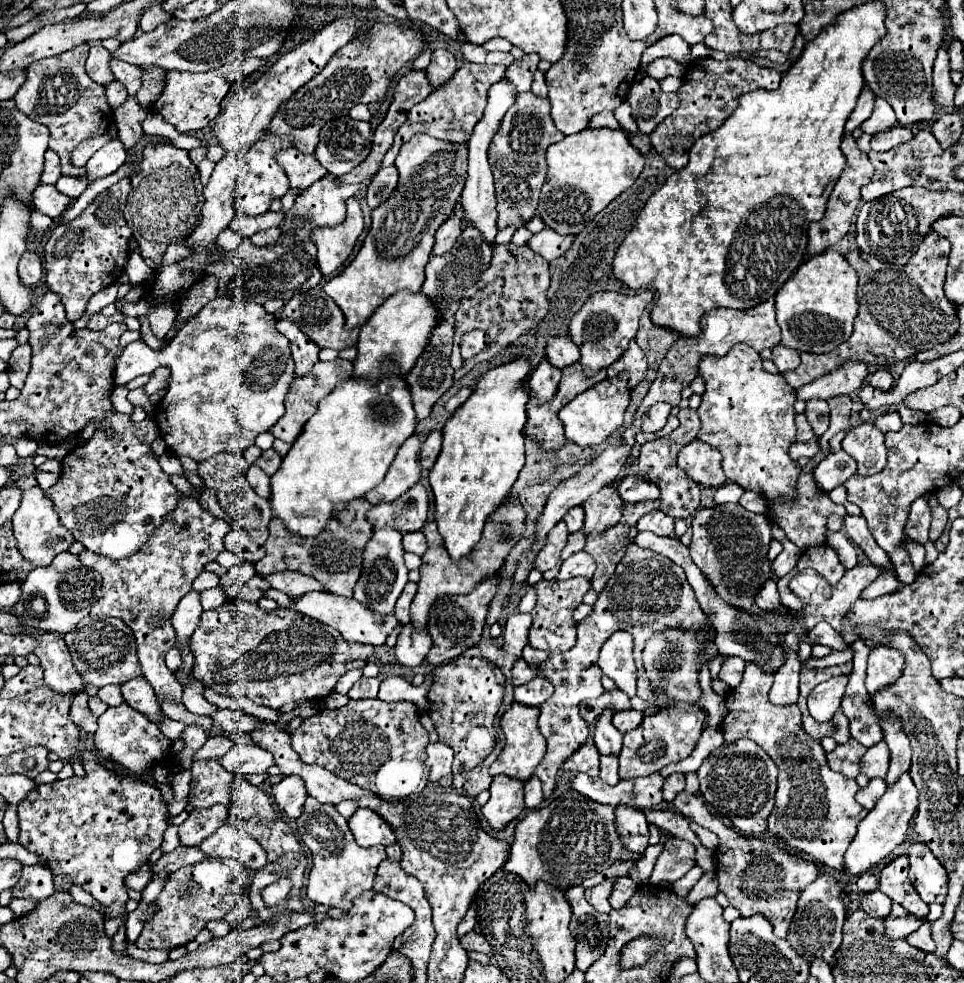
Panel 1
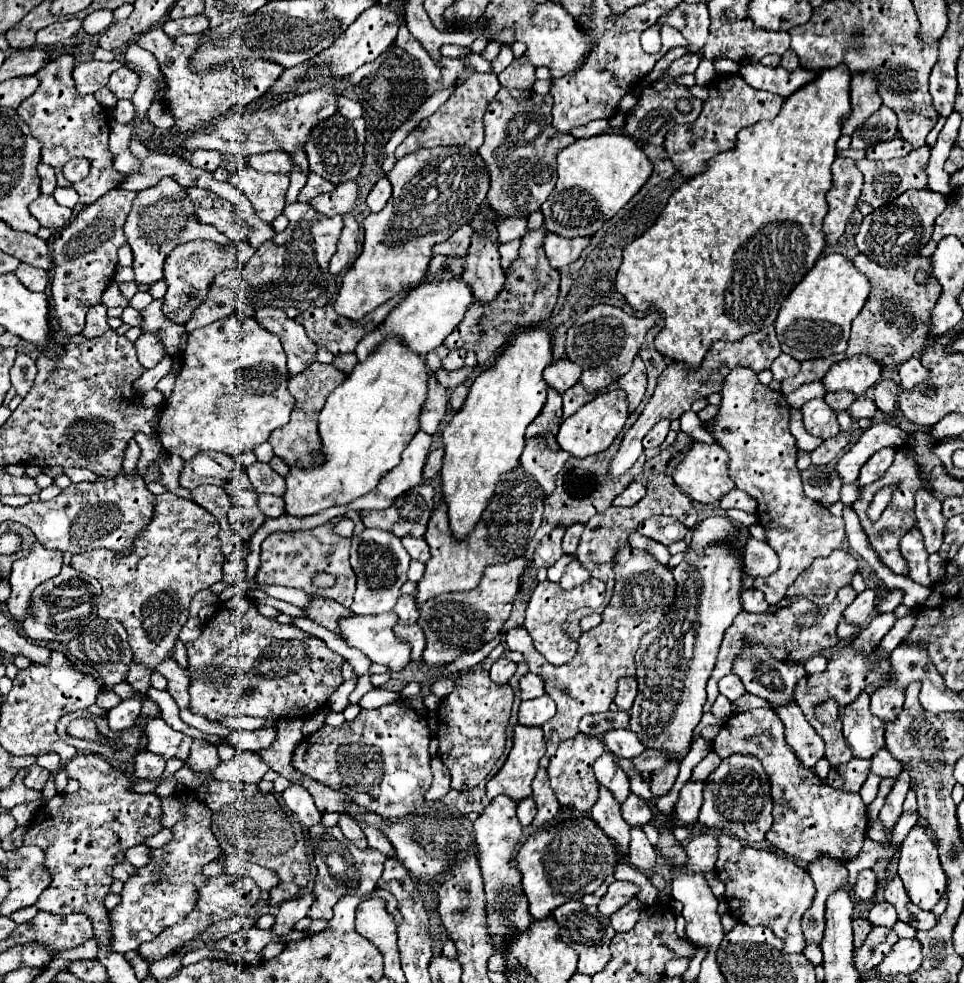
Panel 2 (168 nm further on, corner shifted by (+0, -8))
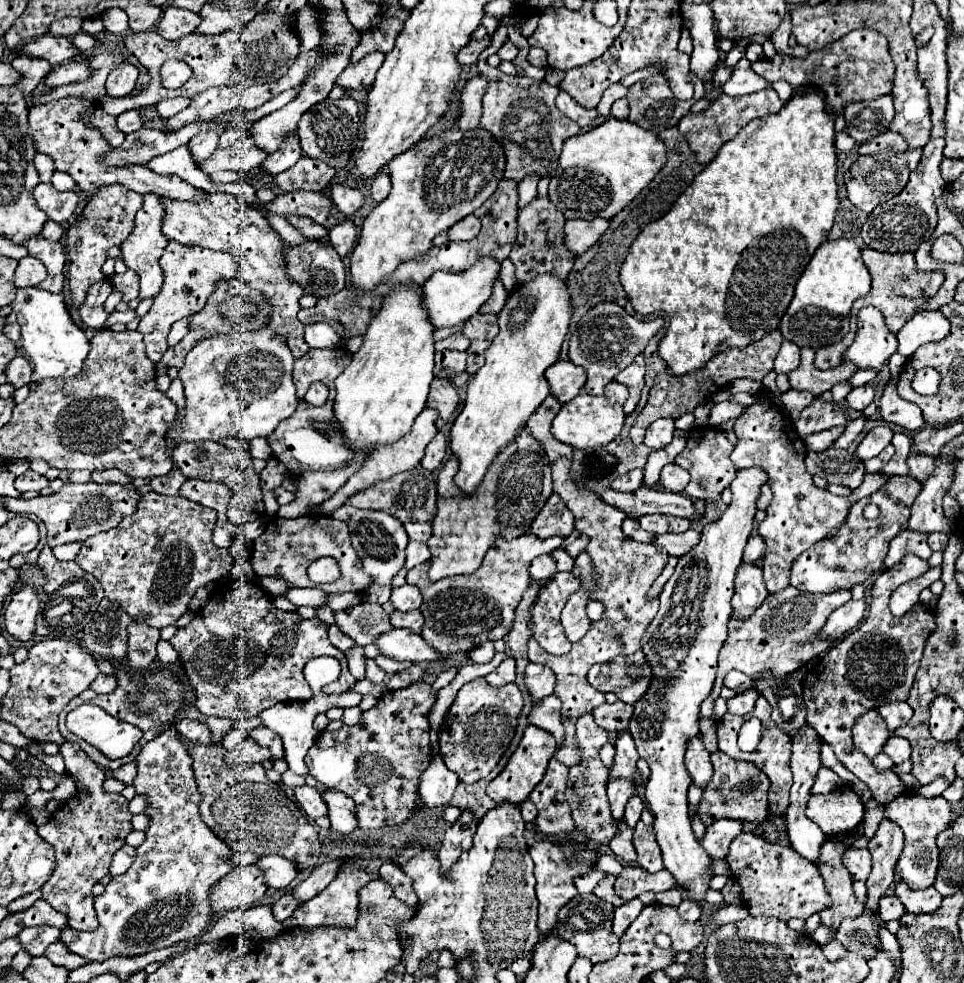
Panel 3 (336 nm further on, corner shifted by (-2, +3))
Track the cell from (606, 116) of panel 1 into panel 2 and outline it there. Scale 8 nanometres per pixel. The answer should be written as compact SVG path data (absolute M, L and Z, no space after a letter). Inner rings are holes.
M592 120L584 126L576 126L576 130L570 130L570 134L574 138L592 138L592 136L598 136L598 134L604 134L610 130L610 124L608 120Z

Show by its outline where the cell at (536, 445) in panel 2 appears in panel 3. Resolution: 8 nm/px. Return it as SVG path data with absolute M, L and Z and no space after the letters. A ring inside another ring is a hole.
M560 457L550 465L552 469L552 489L562 497L566 507L572 511L576 519L576 529L590 537L586 551L594 559L598 591L590 593L590 599L598 599L604 603L606 611L600 621L590 623L588 633L572 645L572 651L566 655L550 655L546 653L534 637L528 639L528 657L534 663L548 665L556 675L554 695L562 701L562 725L564 725L564 743L556 749L554 759L564 763L566 767L578 763L578 749L574 747L574 725L580 715L590 713L594 707L606 701L606 693L598 691L588 683L586 673L594 663L608 663L608 657L616 655L632 655L640 649L642 631L658 613L658 597L648 599L648 591L656 577L664 571L668 563L668 553L656 543L638 543L628 539L622 533L622 511L604 503L596 495L586 495L586 491L578 491L574 483L570 483L570 459Z

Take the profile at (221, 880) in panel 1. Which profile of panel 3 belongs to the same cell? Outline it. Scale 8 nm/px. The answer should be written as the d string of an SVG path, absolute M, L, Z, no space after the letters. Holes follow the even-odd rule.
M256 865L234 867L210 891L210 909L216 915L230 909L248 909L266 893L264 875Z

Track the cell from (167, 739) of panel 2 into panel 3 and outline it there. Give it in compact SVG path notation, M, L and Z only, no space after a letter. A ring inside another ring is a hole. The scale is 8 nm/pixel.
M168 727L158 735L158 739L148 741L142 747L140 755L136 757L136 763L138 763L138 775L134 779L136 793L148 795L150 803L146 811L146 815L150 817L150 827L146 829L146 841L136 849L132 867L126 873L114 877L112 883L106 885L106 891L94 899L94 909L100 919L98 929L94 929L92 933L64 929L60 937L62 943L70 947L70 951L84 955L90 961L102 961L112 955L134 957L146 951L154 951L158 947L180 943L182 939L198 937L212 919L210 903L206 899L210 887L232 869L226 863L230 849L200 819L198 805L202 797L194 781L192 757L186 753L186 745L176 727Z

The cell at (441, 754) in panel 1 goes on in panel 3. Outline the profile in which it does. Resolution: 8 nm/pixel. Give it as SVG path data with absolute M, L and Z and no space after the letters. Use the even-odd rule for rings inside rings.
M436 755L426 773L422 773L418 793L426 807L442 807L450 801L456 787L458 787L458 775L454 775L442 763L442 757Z

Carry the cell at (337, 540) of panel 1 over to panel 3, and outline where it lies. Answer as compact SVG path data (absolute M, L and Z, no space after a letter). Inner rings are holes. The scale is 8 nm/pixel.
M304 515L298 519L274 517L272 521L268 521L264 533L254 541L250 563L256 575L284 579L290 587L318 587L326 593L346 593L346 591L360 593L370 585L370 577L364 575L362 571L362 561L352 549L348 523L320 515ZM324 555L334 557L340 563L342 577L330 585L316 585L306 577L306 569L316 557L324 557Z

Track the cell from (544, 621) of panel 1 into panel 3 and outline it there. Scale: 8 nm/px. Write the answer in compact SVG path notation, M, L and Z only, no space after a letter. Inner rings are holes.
M556 573L540 589L532 607L532 631L534 639L552 655L564 655L570 651L572 643L566 639L560 625L560 611L564 609L568 597L582 589L582 579L574 573Z

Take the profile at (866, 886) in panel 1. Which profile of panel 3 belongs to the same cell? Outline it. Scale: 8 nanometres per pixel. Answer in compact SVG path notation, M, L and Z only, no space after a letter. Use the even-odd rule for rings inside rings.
M848 849L846 855L842 857L846 869L850 871L852 879L856 881L866 881L870 871L872 871L872 859L870 859L870 853L868 849Z

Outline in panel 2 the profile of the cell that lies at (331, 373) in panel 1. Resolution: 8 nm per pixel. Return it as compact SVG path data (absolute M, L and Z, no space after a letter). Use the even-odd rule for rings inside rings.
M314 362L310 368L306 368L304 372L300 372L300 374L290 378L288 390L296 398L296 406L292 410L292 418L290 418L290 422L286 426L274 430L270 440L268 440L272 450L274 450L274 456L284 460L290 468L292 466L312 468L316 464L324 464L322 446L320 446L320 434L318 434L318 414L324 408L324 402L326 402L328 394L338 384L342 384L344 378L346 378L346 374L340 372L336 366L320 364L320 362Z

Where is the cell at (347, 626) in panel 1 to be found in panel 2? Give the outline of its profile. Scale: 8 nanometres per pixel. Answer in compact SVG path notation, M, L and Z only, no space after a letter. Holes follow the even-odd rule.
M384 612L384 614L376 614L376 616L350 616L350 618L340 620L342 638L348 642L348 646L362 650L372 662L384 664L392 672L400 672L402 668L406 668L412 662L412 656L410 656L410 646L404 640L400 640L392 630L396 620L398 618L394 612Z

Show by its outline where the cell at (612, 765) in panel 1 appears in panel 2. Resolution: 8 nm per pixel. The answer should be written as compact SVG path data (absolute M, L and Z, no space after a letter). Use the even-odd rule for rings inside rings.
M600 788L600 800L592 808L592 820L598 822L600 830L616 842L616 850L620 850L620 858L628 856L628 844L630 844L630 826L620 816L620 806L616 806L616 800L606 788Z

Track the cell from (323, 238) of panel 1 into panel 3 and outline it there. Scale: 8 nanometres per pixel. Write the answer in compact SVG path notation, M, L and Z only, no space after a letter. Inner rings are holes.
M346 219L346 221L338 223L338 225L328 233L328 237L330 237L330 241L332 241L332 245L336 247L336 251L338 251L340 257L346 257L348 251L352 251L352 247L356 245L356 231L358 231L358 229L356 229L354 221Z

